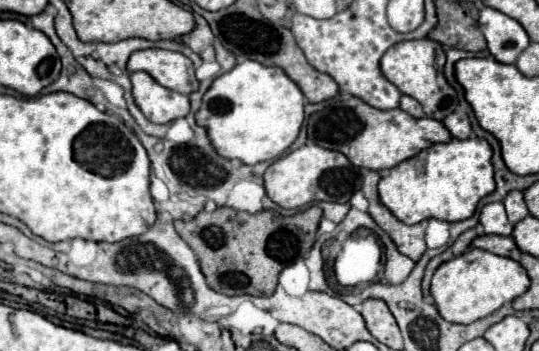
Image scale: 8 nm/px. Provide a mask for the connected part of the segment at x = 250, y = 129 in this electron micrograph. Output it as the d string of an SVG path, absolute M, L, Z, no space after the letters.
M244 60L218 76L202 98L196 124L204 126L216 152L242 164L258 164L284 154L296 140L304 122L304 96L300 88L274 66Z

